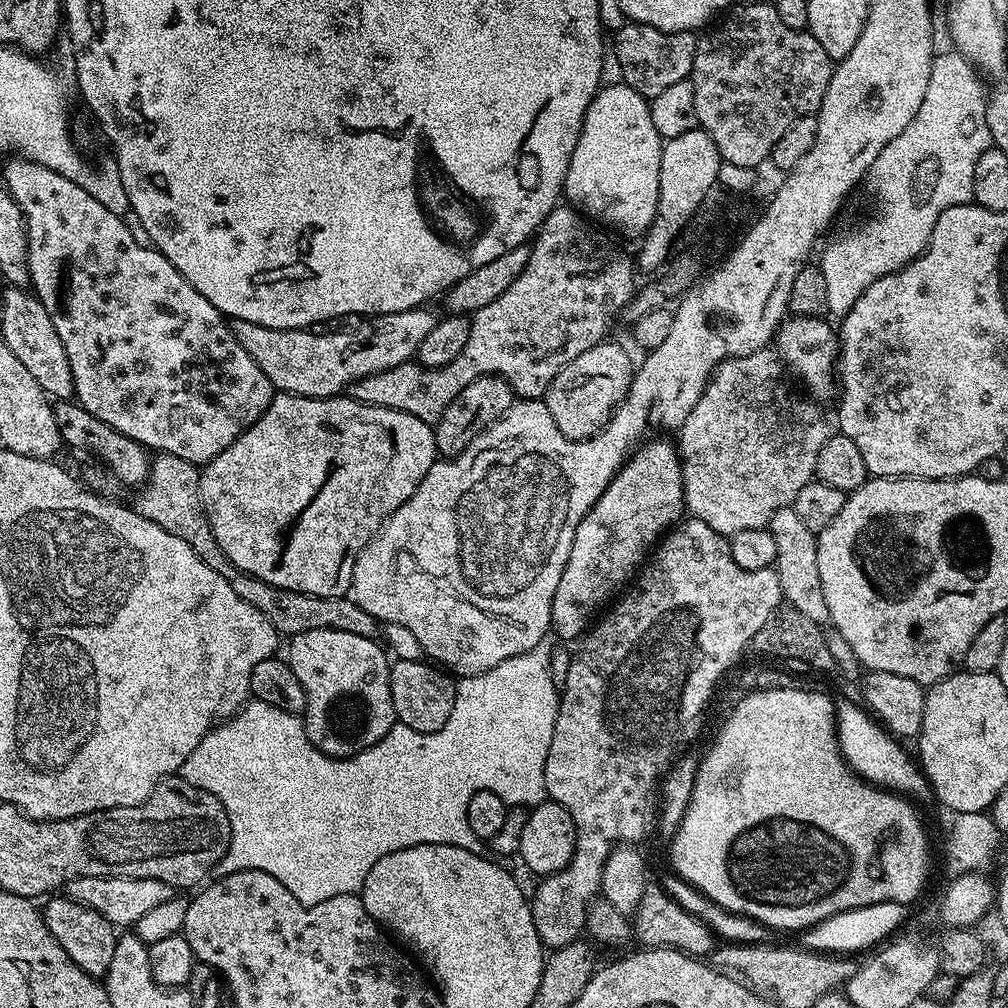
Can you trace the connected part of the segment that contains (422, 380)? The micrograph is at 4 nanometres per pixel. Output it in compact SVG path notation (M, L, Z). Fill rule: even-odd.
M571 206L553 208L531 241L530 262L526 262L526 270L518 274L514 286L510 286L506 294L474 313L471 317L470 338L454 362L441 368L427 368L409 362L390 370L382 370L378 374L370 374L352 384L352 399L379 408L402 410L433 426L440 421L442 414L446 414L446 406L450 406L450 402L454 402L454 398L458 398L458 394L462 394L462 390L466 390L474 378L500 376L508 382L519 399L543 400L550 382L554 382L556 375L566 365L574 362L578 354L590 350L590 346L605 343L607 336L604 335L612 319L623 313L638 287L633 257L627 256L618 245L611 244L603 234L599 227L589 223L577 209Z

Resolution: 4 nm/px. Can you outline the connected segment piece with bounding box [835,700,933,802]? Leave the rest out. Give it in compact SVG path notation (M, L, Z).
M838 700L835 705L836 736L839 738L840 752L853 772L885 791L894 791L897 795L909 796L911 799L916 798L924 802L933 799L932 787L929 786L917 761L905 754L899 745L901 743L894 736L861 705L858 707L850 700Z

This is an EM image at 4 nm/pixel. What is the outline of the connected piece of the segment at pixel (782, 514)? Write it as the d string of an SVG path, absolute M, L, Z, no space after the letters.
M791 507L778 510L774 518L770 518L767 529L774 538L774 546L778 546L774 567L782 586L783 599L794 610L798 610L798 613L804 614L818 625L823 625L828 620L828 611L826 598L822 594L822 578L818 578L817 533L811 532L802 523L798 510Z

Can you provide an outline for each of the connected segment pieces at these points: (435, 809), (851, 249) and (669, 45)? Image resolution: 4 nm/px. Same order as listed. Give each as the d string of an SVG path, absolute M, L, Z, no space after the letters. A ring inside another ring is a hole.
M545 638L538 642L538 646L526 650L526 654L506 658L506 662L498 662L498 666L485 672L479 672L476 676L463 677L456 684L456 697L454 698L453 710L450 711L450 718L436 733L419 733L417 730L412 730L397 722L392 725L386 738L374 742L374 746L370 746L358 754L343 758L327 756L322 754L322 750L315 748L310 742L310 738L306 738L304 721L300 716L286 714L286 710L278 710L261 700L249 699L231 720L225 720L215 725L211 732L204 735L202 742L198 742L194 754L190 754L190 758L186 758L186 762L179 771L179 775L186 782L190 782L207 792L213 792L222 802L222 806L230 818L232 837L224 856L215 866L215 875L221 877L242 870L262 870L266 874L278 878L278 882L282 882L282 886L286 886L286 890L290 890L290 894L294 894L294 898L298 898L298 902L309 905L326 902L326 898L334 898L338 894L359 893L366 882L366 874L370 874L370 870L374 870L374 862L386 858L386 854L394 854L398 850L406 850L410 846L449 844L471 852L477 851L476 835L474 830L470 830L470 822L466 822L466 806L470 806L470 798L478 790L490 790L494 794L498 794L498 798L502 798L502 802L509 806L543 804L548 795L546 790L546 754L550 754L550 738L554 738L554 726L560 705L560 694L551 677L550 654L553 645L551 639Z
M955 50L947 51L932 57L930 86L926 86L926 98L922 98L922 106L918 106L918 114L914 114L910 126L884 147L868 169L866 185L869 194L876 199L876 216L870 217L861 228L838 237L818 261L820 273L826 278L828 312L836 318L843 318L878 278L906 267L923 252L942 210L972 200L974 162L978 162L987 148L993 147L986 120L988 92L980 73L966 57Z
M624 22L616 36L614 51L624 75L623 83L645 98L662 94L662 90L692 75L697 37L690 32L667 32L654 26Z

